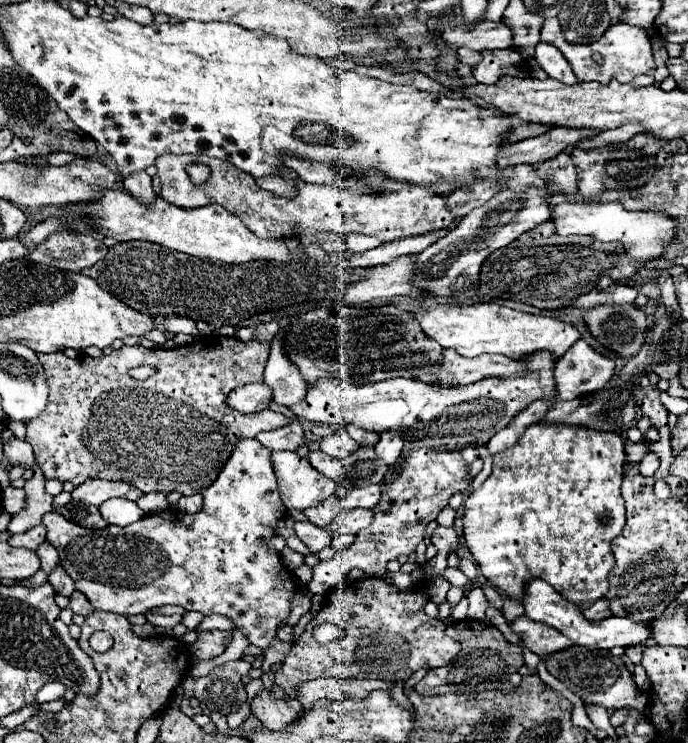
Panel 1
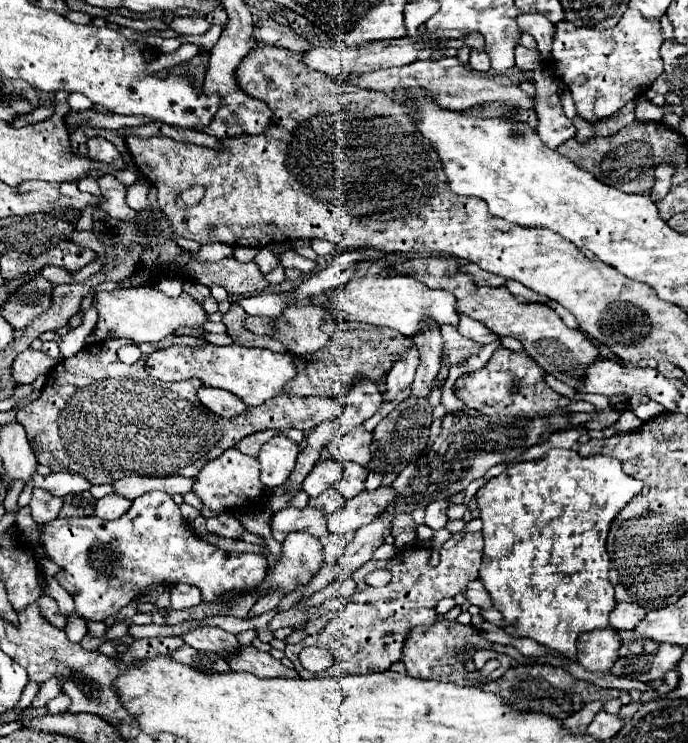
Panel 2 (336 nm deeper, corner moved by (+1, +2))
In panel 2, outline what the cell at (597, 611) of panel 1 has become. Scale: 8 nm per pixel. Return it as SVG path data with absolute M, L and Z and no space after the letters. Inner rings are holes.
M619 603L615 611L611 613L611 627L621 631L621 629L635 629L647 611L639 603Z

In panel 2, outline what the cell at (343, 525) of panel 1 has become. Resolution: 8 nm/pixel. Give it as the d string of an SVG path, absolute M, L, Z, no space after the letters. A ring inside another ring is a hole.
M285 507L271 517L271 529L281 531L281 533L291 533L291 531L305 531L313 537L323 537L329 533L327 529L327 515L313 509L293 509Z

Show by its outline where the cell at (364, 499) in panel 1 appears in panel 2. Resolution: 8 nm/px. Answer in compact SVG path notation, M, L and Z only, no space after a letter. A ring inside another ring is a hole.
M331 487L331 489L323 491L321 495L317 495L317 497L311 497L311 499L309 499L309 505L311 505L311 507L315 507L315 509L319 509L319 511L327 513L327 515L335 513L337 509L341 509L341 507L343 507L343 503L345 503L345 499L339 495L337 487Z

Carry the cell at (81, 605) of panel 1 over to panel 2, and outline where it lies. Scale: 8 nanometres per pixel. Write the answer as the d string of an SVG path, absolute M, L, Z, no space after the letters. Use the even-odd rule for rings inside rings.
M41 595L35 603L37 603L39 613L43 615L43 619L47 619L47 623L51 623L53 627L59 627L59 629L65 627L65 617L59 615L59 609L57 609L57 603L55 603L53 597Z

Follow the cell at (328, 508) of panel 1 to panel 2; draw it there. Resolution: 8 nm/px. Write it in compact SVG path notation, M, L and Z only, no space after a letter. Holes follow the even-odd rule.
M325 459L325 461L319 461L311 473L305 477L303 481L303 491L309 495L309 497L317 497L319 493L323 493L325 489L333 487L343 475L343 463L339 463L337 459Z

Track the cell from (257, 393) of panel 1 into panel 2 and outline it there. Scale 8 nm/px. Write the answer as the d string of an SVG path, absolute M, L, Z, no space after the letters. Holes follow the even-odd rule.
M201 387L201 389L197 391L197 397L199 397L199 401L201 401L209 411L213 411L215 415L227 417L227 419L237 417L237 415L241 415L241 413L247 409L247 405L245 405L239 397L231 395L229 391L223 391L223 389Z

